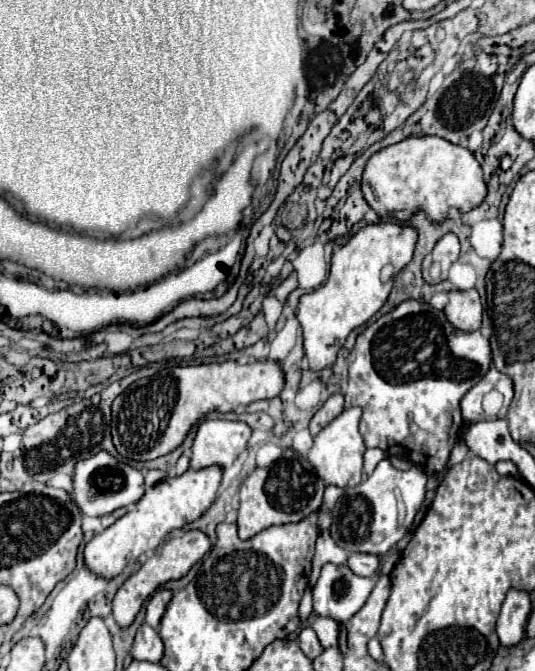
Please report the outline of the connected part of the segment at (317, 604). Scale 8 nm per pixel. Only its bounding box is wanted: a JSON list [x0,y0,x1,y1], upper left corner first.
[313,564,375,622]

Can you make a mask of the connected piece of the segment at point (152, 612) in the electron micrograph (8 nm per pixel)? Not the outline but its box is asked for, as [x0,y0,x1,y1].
[145,588,173,628]

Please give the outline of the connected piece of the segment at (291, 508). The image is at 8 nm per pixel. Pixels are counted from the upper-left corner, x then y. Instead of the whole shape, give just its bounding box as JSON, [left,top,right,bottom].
[237,448,325,540]

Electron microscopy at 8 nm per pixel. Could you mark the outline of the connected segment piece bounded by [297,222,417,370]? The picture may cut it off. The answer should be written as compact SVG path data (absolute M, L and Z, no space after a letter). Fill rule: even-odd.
M377 222L359 228L359 232L353 234L347 244L333 250L327 282L321 284L317 290L303 294L297 308L297 318L303 330L305 356L311 370L323 370L331 366L349 332L365 324L385 304L391 292L391 280L381 282L381 268L385 264L393 264L395 270L401 270L411 260L415 242L417 230L413 226L397 222Z

